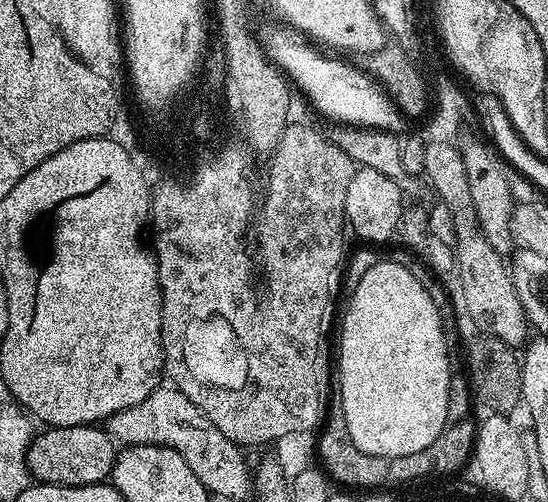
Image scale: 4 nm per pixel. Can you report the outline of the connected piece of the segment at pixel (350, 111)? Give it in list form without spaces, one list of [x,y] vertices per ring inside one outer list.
[[[282,27],[279,33],[267,35],[264,56],[279,73],[289,78],[295,90],[298,88],[314,104],[316,112],[331,117],[331,122],[360,125],[364,129],[379,129],[395,135],[407,132],[407,118],[402,116],[394,106],[394,100],[367,73],[362,72],[357,64],[345,65],[342,61],[333,61],[317,53],[313,47],[309,40],[303,39],[297,32]]]

